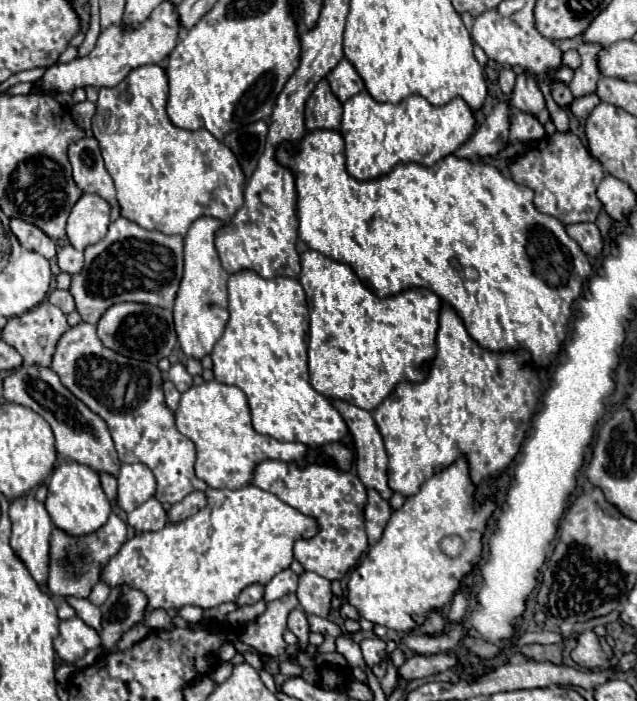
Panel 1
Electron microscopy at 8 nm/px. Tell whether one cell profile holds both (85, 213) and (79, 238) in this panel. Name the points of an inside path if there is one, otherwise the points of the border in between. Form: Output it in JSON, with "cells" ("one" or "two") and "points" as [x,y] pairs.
{"cells":"one","points":[[79,226]]}

